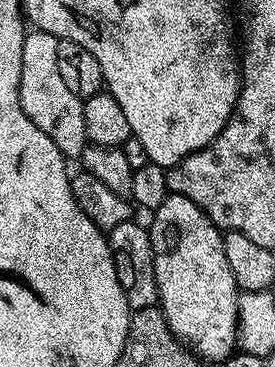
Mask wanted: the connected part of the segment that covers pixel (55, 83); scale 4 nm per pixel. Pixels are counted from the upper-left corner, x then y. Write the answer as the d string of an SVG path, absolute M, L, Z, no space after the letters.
M30 30L23 41L23 73L21 74L21 108L66 157L66 160L80 160L87 146L83 125L83 100L67 89L59 73L57 60L57 38L46 31Z

